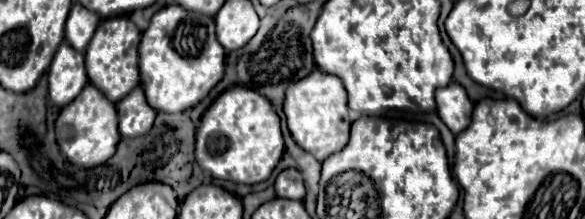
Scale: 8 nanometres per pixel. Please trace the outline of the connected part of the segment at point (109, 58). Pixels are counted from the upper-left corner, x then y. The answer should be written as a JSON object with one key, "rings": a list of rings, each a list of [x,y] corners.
{"rings":[[[110,17],[104,19],[88,49],[86,49],[86,73],[92,85],[96,85],[112,103],[118,103],[120,97],[126,97],[138,83],[138,45],[140,45],[140,29],[130,21],[130,17]]]}

